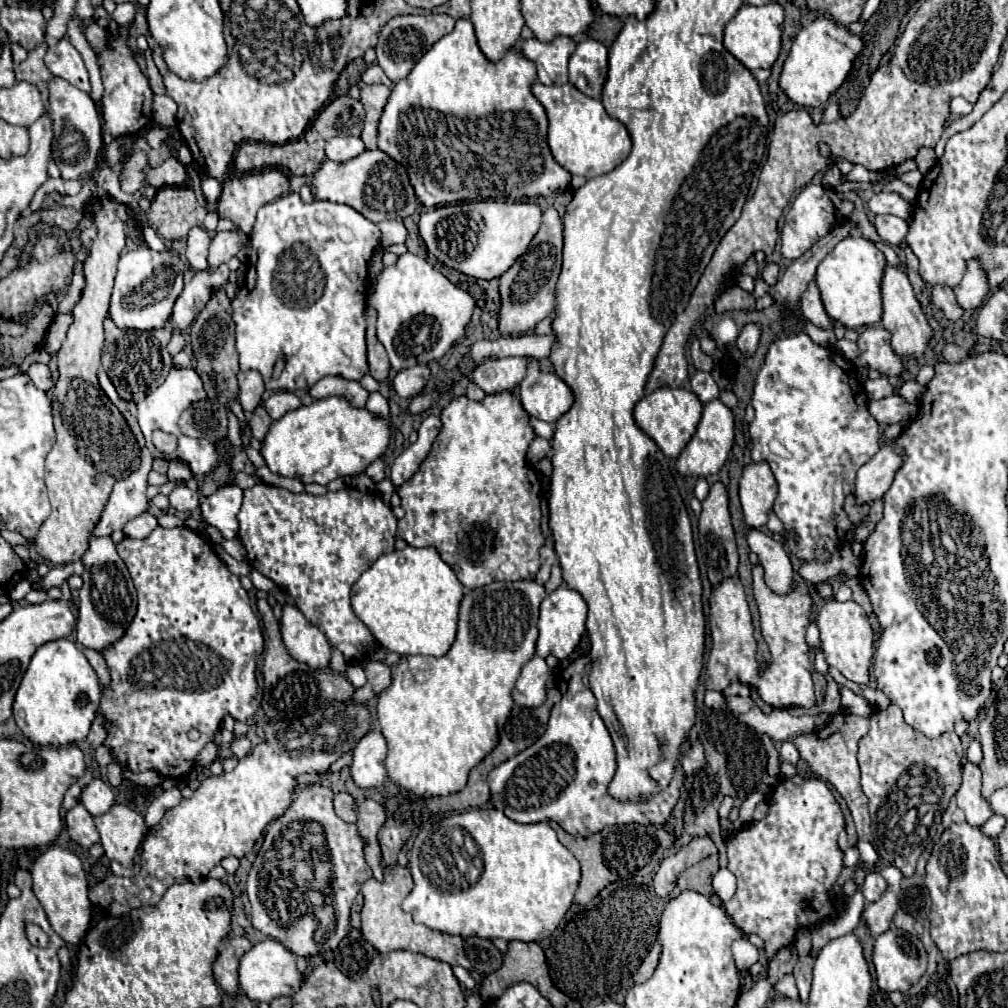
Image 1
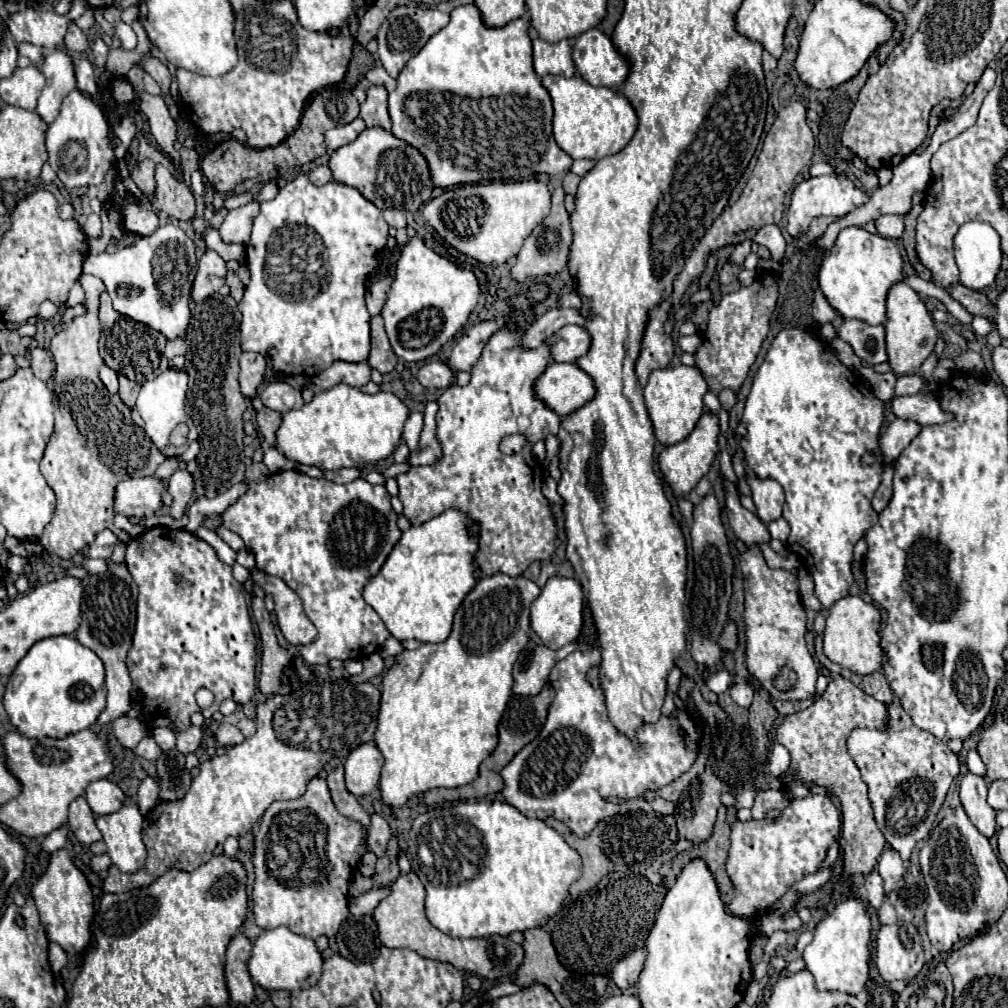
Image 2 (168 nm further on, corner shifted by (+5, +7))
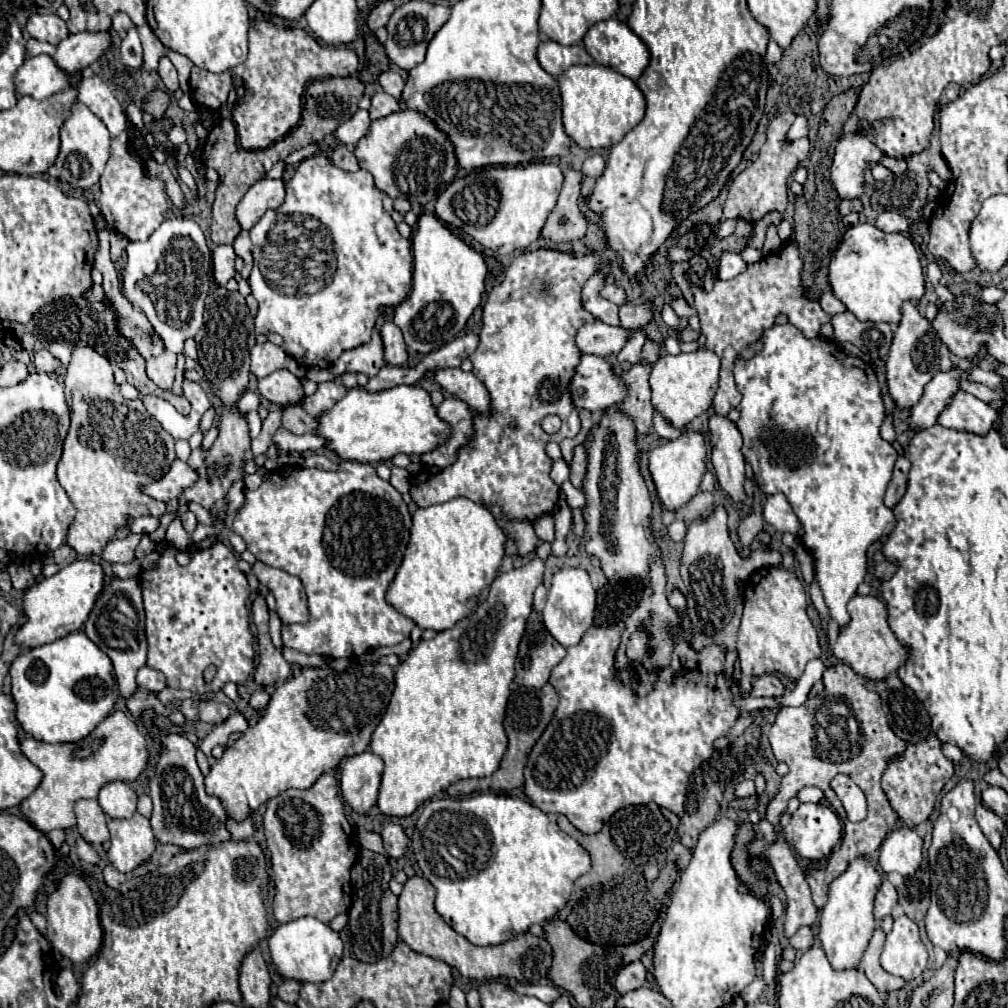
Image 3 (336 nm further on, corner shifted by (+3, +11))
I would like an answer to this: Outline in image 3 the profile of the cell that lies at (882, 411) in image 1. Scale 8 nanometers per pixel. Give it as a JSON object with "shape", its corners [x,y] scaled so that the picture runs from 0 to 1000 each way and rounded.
{"shape":[[[954,388],[946,392],[946,398],[942,398],[938,408],[931,416],[931,420],[940,426],[978,432],[982,426],[986,426],[990,416],[992,416],[992,410],[986,404]]]}

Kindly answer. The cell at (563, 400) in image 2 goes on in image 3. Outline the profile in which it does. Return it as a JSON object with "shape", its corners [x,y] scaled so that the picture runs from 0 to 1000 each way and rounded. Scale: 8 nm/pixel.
{"shape":[[[577,354],[567,378],[567,396],[573,406],[599,408],[615,402],[621,392],[623,384],[617,378],[617,364],[607,354]]]}

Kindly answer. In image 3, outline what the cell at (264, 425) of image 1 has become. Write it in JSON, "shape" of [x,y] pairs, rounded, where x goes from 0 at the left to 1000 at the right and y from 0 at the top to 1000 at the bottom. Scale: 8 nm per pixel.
{"shape":[[[294,402],[294,404],[282,408],[282,412],[280,412],[280,424],[288,426],[290,430],[300,432],[300,430],[312,428],[315,424],[315,420],[298,402]]]}

